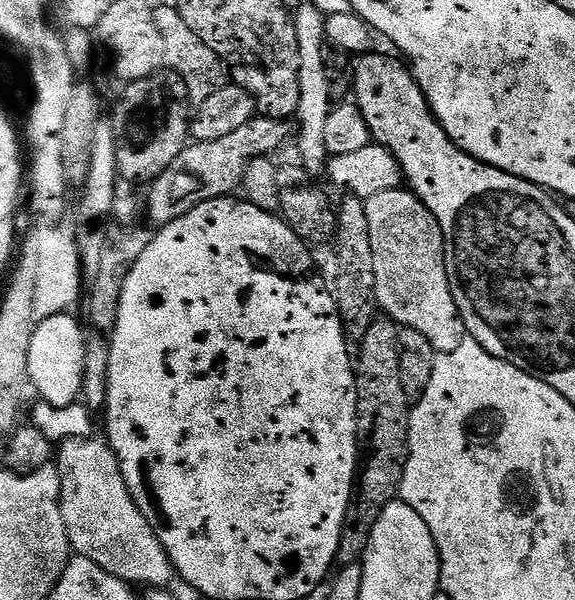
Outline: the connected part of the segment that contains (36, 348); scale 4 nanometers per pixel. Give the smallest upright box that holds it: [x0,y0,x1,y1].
[28,313,85,408]

